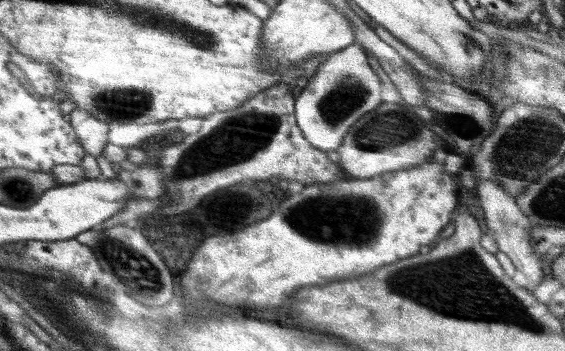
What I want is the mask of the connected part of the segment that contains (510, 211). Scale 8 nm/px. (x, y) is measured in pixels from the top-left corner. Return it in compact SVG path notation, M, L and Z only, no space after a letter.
M483 180L483 182L478 183L476 196L477 200L475 202L479 202L479 208L483 208L479 212L485 212L481 215L485 220L486 230L492 230L495 233L495 241L499 251L505 252L512 260L516 270L527 277L529 282L527 282L525 288L533 292L542 282L543 272L541 272L541 264L537 264L539 256L533 252L534 247L531 245L531 232L533 229L528 216L519 209L519 205L517 205L517 201L513 196L507 194L501 186L497 186L491 180Z

